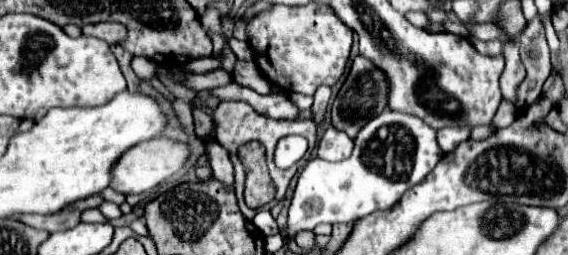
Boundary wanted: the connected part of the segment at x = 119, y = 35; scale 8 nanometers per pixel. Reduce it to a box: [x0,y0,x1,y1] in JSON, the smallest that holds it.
[82,23,126,45]

